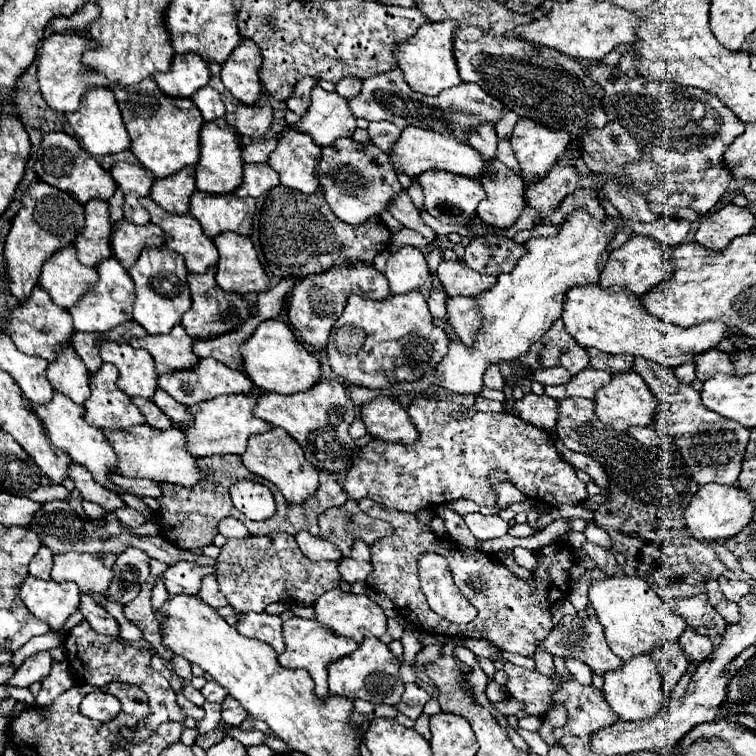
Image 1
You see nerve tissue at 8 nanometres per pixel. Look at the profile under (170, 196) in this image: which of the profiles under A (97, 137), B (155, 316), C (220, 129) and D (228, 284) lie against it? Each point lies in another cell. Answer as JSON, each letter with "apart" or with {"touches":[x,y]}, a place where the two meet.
{"A":"apart","B":"apart","C":{"touches":[194,178]},"D":"apart"}

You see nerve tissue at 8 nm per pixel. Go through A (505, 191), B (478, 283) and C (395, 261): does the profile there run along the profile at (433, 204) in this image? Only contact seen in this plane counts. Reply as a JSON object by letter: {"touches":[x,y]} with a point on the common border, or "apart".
{"A":{"touches":[484,195]},"B":"apart","C":"apart"}

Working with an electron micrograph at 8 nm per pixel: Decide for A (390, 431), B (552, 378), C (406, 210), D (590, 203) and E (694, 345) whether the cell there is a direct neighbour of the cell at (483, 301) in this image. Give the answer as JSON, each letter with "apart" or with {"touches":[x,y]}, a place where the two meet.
{"A":{"touches":[398,403]},"B":"apart","C":"apart","D":{"touches":[588,213]},"E":{"touches":[570,288]}}

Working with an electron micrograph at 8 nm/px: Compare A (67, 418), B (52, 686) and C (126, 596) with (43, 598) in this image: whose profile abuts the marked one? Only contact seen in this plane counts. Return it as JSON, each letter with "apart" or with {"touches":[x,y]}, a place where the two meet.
{"A":"apart","B":"apart","C":"apart"}

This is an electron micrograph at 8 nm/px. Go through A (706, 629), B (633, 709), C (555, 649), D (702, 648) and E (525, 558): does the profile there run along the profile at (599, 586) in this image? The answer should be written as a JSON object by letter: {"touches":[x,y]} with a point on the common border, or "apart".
{"A":{"touches":[675,613]},"B":{"touches":[637,655]},"C":{"touches":[607,641]},"D":{"touches":[682,632]},"E":"apart"}

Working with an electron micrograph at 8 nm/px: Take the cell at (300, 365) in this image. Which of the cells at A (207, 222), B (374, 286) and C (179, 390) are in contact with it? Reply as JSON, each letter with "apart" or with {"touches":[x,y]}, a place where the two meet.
{"A":"apart","B":{"touches":[295,331]},"C":{"touches":[250,380]}}

